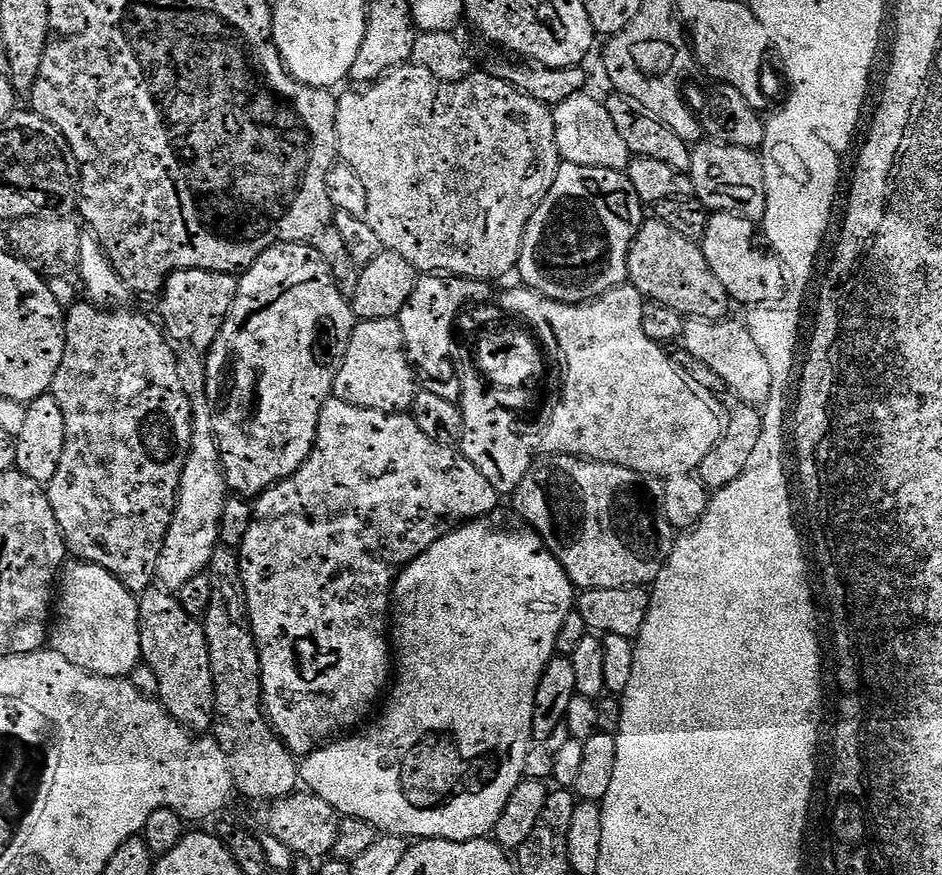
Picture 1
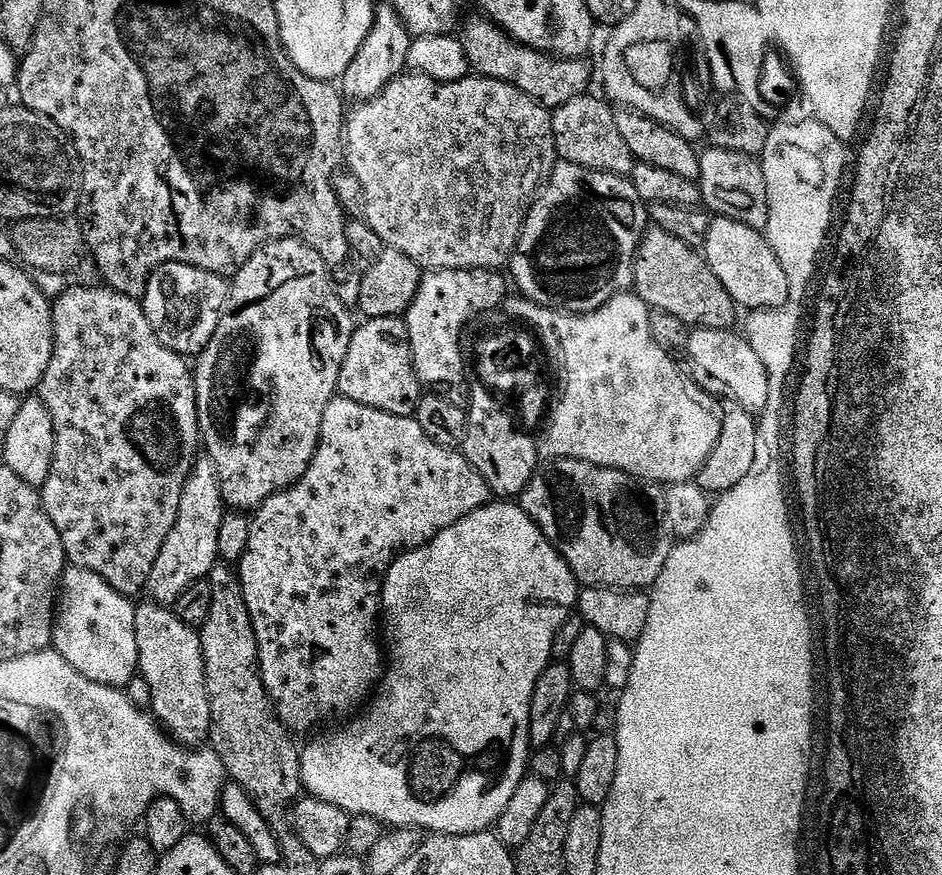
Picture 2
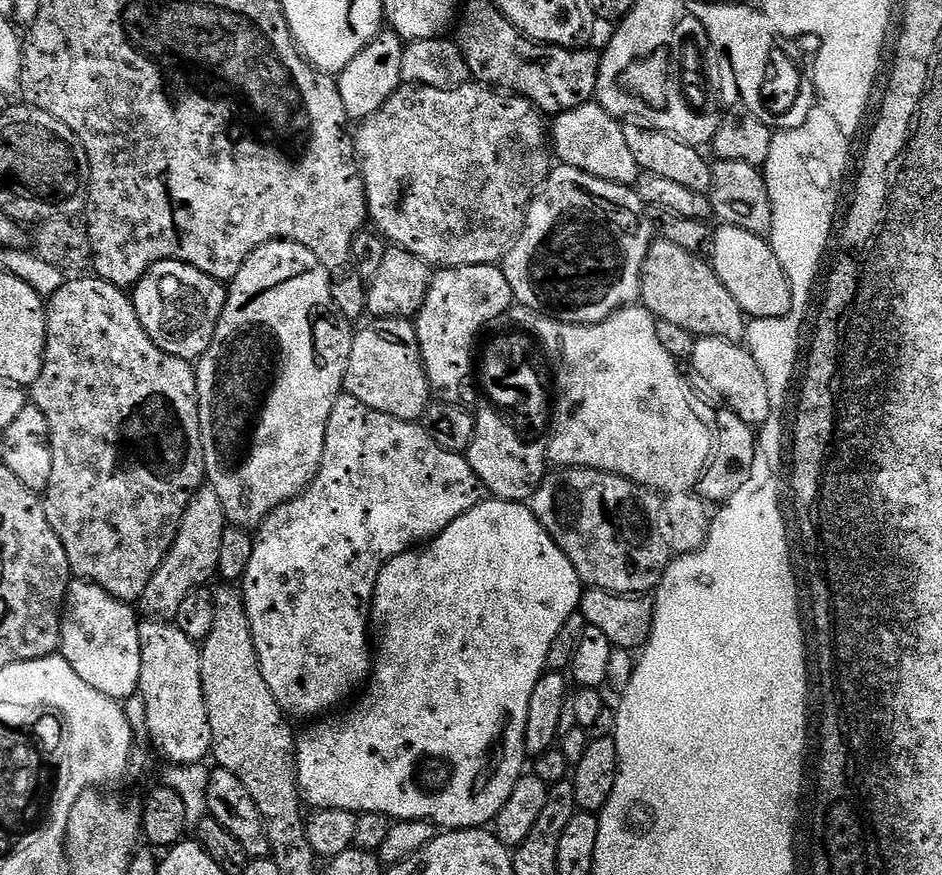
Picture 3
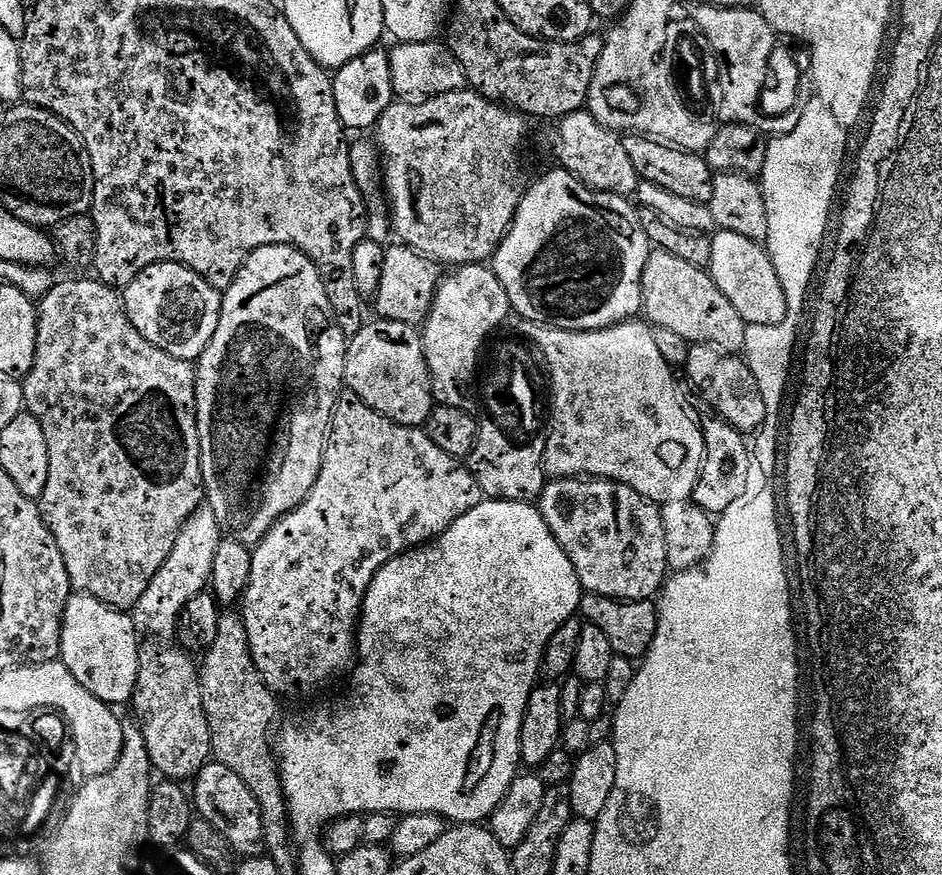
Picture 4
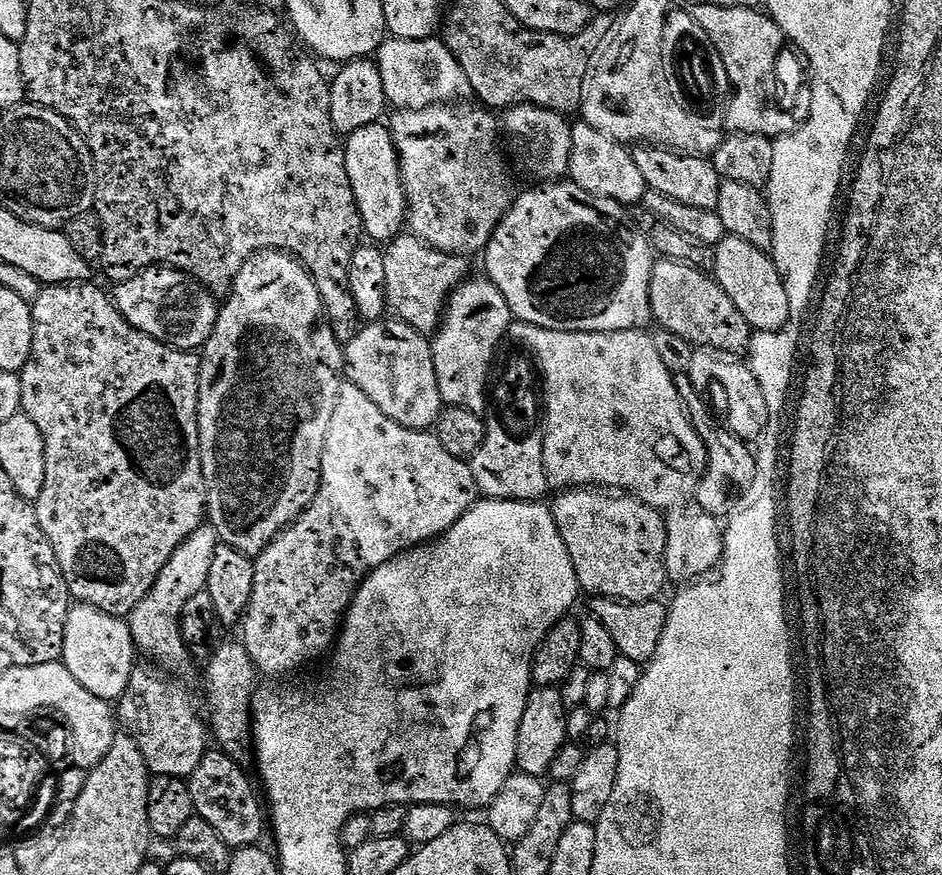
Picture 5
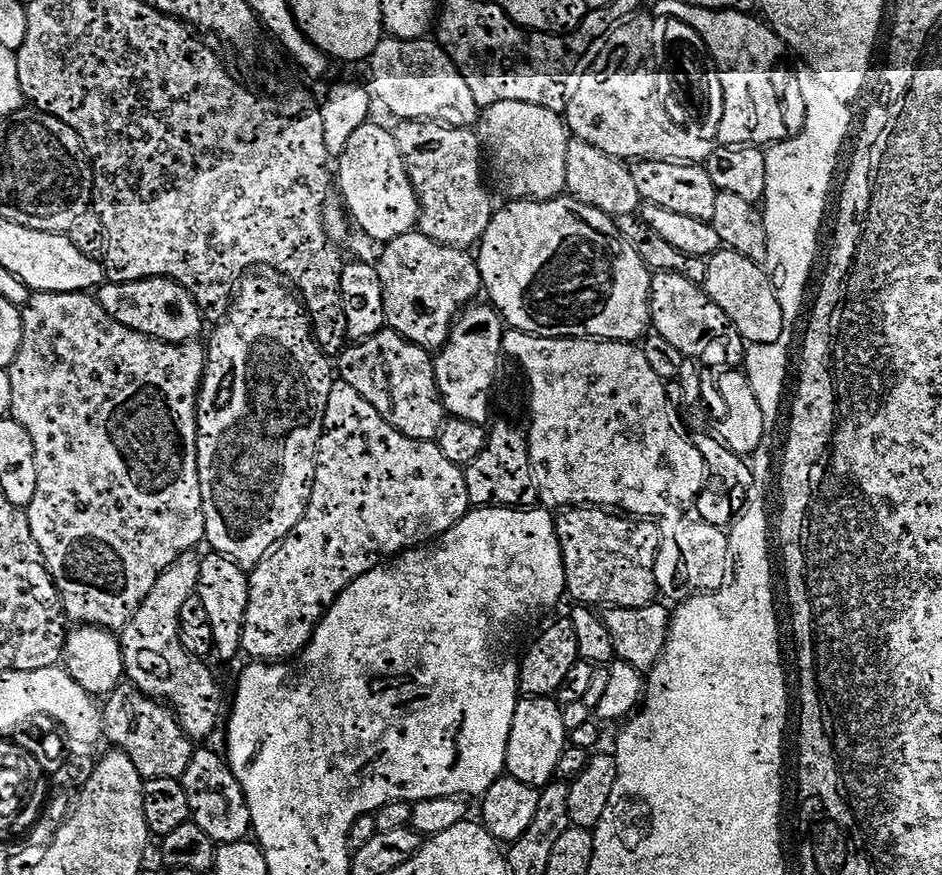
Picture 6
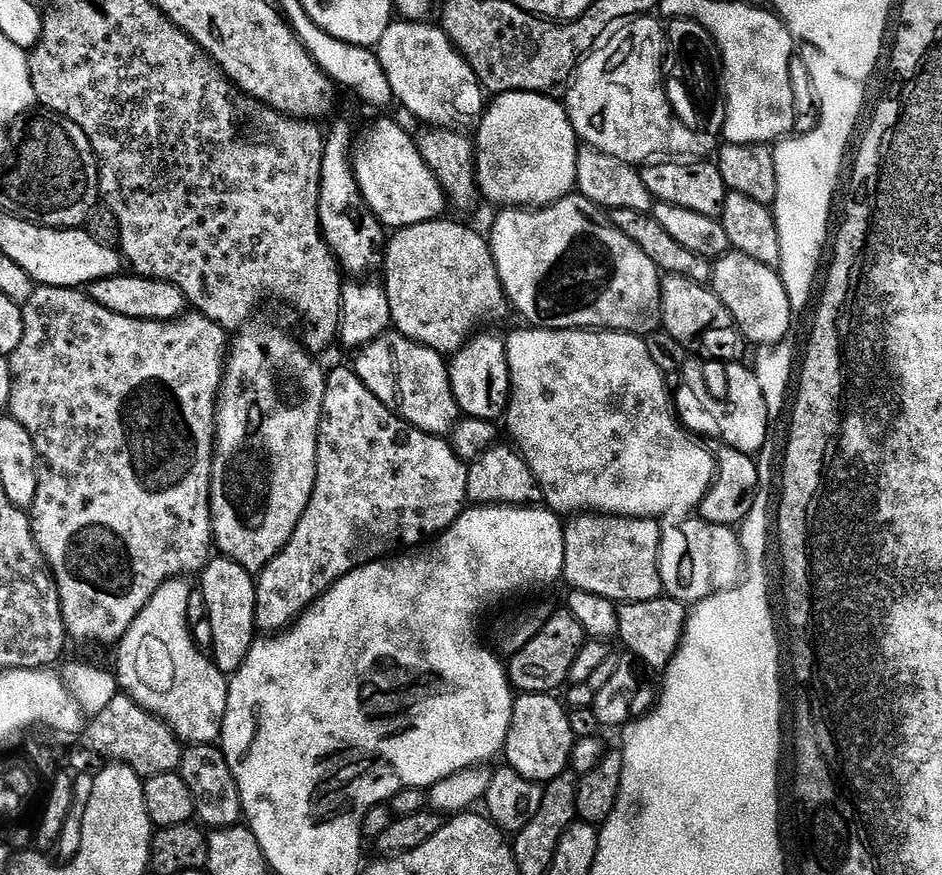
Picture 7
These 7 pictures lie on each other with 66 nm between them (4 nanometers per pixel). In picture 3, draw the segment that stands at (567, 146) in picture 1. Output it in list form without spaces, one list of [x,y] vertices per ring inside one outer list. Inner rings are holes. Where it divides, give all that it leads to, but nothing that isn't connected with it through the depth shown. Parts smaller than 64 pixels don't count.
[[[589,102],[557,115],[553,122],[550,142],[555,157],[561,163],[574,166],[575,169],[593,174],[604,181],[628,187],[637,185],[642,173],[626,143],[623,125],[613,119],[603,107]]]

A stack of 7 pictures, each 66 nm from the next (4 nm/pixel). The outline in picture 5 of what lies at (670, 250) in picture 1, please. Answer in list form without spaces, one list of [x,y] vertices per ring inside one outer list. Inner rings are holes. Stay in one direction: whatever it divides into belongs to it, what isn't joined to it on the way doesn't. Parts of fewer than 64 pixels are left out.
[[[659,259],[653,263],[653,268],[651,272],[651,288],[650,288],[650,302],[651,302],[651,310],[652,310],[652,317],[653,321],[663,330],[667,330],[670,333],[674,334],[677,337],[682,338],[687,343],[691,344],[693,347],[696,348],[711,348],[714,350],[720,350],[716,348],[720,348],[723,346],[725,347],[726,341],[724,339],[727,338],[728,332],[724,329],[724,323],[727,320],[735,321],[737,319],[736,309],[732,307],[732,303],[730,302],[730,298],[728,295],[720,289],[720,285],[715,281],[715,279],[708,275],[705,271],[697,270],[688,263],[678,263],[676,261],[672,261],[670,259]]]

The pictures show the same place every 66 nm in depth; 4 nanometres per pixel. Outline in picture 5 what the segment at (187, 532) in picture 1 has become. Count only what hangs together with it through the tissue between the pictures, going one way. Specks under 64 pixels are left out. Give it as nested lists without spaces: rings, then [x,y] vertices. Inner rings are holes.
[[[208,522],[201,524],[190,538],[186,538],[186,542],[182,542],[182,546],[178,546],[178,550],[174,550],[174,554],[170,554],[170,562],[162,566],[162,574],[158,574],[146,598],[142,598],[142,602],[134,606],[132,615],[127,617],[137,653],[144,655],[145,652],[152,659],[149,661],[155,662],[161,669],[184,668],[190,659],[189,648],[180,632],[180,619],[190,598],[207,589],[211,563],[218,547],[216,532],[211,526]]]

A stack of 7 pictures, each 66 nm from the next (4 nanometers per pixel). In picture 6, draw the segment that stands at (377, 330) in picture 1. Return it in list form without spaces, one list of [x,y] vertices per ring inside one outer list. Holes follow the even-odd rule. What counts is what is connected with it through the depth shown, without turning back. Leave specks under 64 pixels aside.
[[[383,328],[365,337],[362,343],[345,347],[338,360],[339,379],[347,386],[363,391],[364,382],[372,380],[390,391],[394,406],[393,424],[412,440],[436,440],[446,419],[446,408],[440,399],[435,363],[431,353],[391,328]]]

